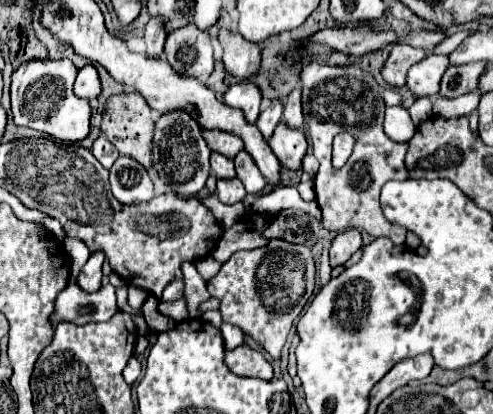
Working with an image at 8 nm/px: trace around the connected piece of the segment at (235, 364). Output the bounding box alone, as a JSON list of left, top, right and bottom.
[226,344,274,380]

